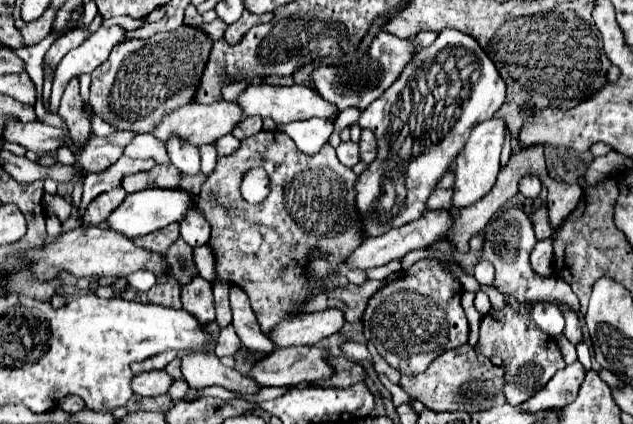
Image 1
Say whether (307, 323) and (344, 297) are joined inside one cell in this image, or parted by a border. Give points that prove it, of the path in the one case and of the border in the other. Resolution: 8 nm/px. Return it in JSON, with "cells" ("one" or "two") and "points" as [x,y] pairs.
{"cells":"two","points":[[300,311],[302,313],[311,313],[326,311],[329,308],[338,308],[338,311],[342,311],[342,313],[345,315],[346,321]]}

